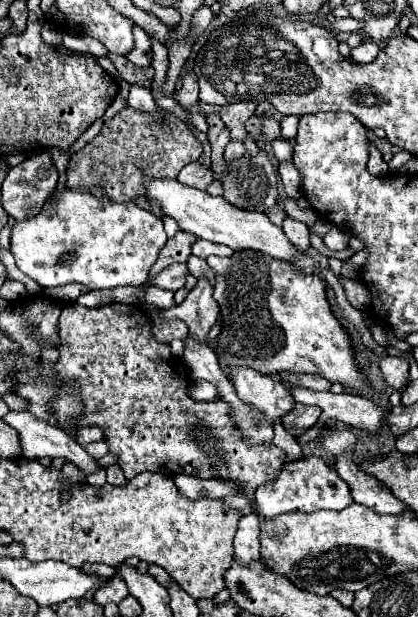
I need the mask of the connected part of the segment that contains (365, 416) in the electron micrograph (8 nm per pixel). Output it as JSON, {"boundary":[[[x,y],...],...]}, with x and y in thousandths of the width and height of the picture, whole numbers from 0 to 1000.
{"boundary":[[[677,618],[677,621],[687,630],[696,630],[696,640],[711,653],[758,656],[770,663],[761,684],[711,712],[718,723],[758,710],[782,679],[801,679],[835,692],[878,695],[878,699],[902,699],[911,689],[916,663],[873,643],[840,640],[840,637],[801,640],[792,634],[758,637],[744,630],[711,627],[711,624],[687,624],[687,618]]]}

